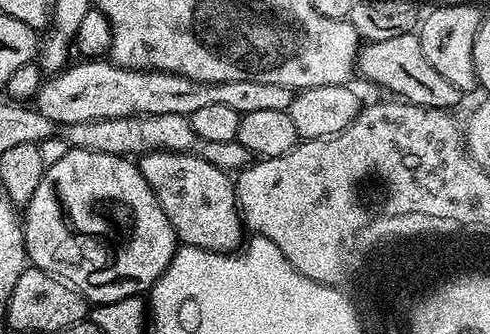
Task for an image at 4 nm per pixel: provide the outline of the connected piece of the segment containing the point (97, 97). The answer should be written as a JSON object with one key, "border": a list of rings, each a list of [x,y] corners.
{"border":[[[109,60],[76,62],[67,65],[65,70],[51,73],[36,95],[36,109],[62,128],[81,122],[100,121],[101,118],[160,113],[189,116],[207,104],[225,104],[239,116],[248,112],[280,112],[290,109],[295,96],[295,91],[284,84],[264,84],[260,80],[197,82],[163,70],[133,70]]]}

